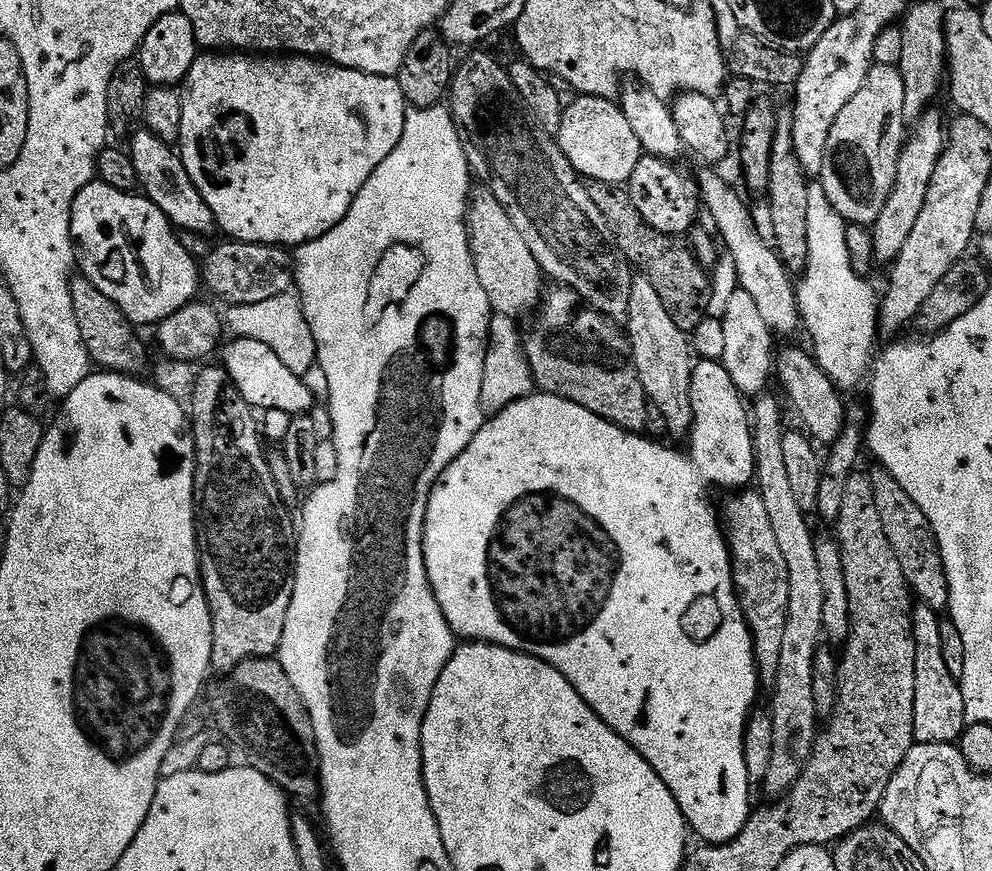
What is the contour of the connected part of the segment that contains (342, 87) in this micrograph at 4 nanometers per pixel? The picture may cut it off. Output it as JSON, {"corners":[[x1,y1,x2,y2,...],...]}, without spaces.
{"corners":[[200,54,197,55,192,69,188,71,188,77,182,81,182,130,180,131,180,139,178,141,178,151,182,162,186,166,186,170,190,174,190,178,194,182,194,186,198,186,198,190,202,194,206,206,210,206,210,210,216,219,217,229,219,229,221,233,224,231,225,234,228,235,225,237,231,238,233,241,241,244,299,246,308,240,317,240,319,236,326,234,334,226,338,226,338,222,342,222,342,218,346,218,346,214,350,210,354,198,362,190,362,186,366,186,370,174,374,174,374,170,378,166,382,166,382,162,386,162,390,150,394,150,394,146,398,146,398,142,402,138,402,130,404,129,404,123,406,122,409,111,410,105,402,94,402,86,396,76,375,76,374,74,366,74,358,70,343,68,337,64,329,64,327,60,298,56,295,54,280,54,275,58,268,54]]}

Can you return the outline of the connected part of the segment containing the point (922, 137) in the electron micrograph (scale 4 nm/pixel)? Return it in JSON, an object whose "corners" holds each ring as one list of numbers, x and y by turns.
{"corners":[[929,110,915,121,913,130,905,139,904,149,898,158,898,172,894,182,894,190,890,198,886,198,886,206,882,206,882,214,878,214,875,224,871,225,872,241,877,261,895,262,902,246,906,246,906,238,914,231,918,222,918,214,922,214,922,206,926,206,926,194,930,190,930,182,934,178,934,170,938,166,940,156,946,143,946,119,940,112]]}

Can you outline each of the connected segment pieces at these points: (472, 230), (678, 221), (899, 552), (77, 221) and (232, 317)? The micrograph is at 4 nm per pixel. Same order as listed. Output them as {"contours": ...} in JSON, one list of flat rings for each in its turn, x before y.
{"contours":[[[480,186,473,191,468,205,467,222,468,241,472,255,476,258,478,282,482,282,486,298,490,298,493,313,513,318,520,318,523,312,531,313,545,295,546,277,530,246,526,246,514,222,510,222,510,214,506,214,502,202,498,202,498,198,494,198,487,187]],[[641,155,634,174,626,185,638,214,654,230,667,236,683,237,691,233,694,227,692,219,696,211,701,211,702,197,697,177,687,176,680,168,675,168,673,161,659,156]],[[881,468,875,471,874,474,869,475,869,479,876,508,878,508,886,538,902,568,906,585,921,603,937,614,943,613,949,604,948,576,945,564,942,562,940,545,929,524,929,519,889,472]],[[99,182,87,184,74,198,72,207,72,238,76,246,78,268,83,279,91,282,110,302,122,310,122,314,133,326,140,324,159,325,178,310,197,299,196,291,202,288,202,272,198,260,186,252,179,242,177,229,171,220,154,206,154,202,143,194,114,190]],[[289,294,270,298,266,302,254,302,254,306,231,305,226,312,226,328,233,337,254,339,270,346,278,359,292,370,294,374,307,377,307,372,317,367,316,343,314,334,310,334,310,326,304,317,304,308,300,305,299,295]]]}

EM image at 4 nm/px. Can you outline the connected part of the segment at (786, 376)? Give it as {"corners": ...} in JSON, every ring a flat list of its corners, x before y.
{"corners":[[788,348,784,353,779,353,774,364,774,372,780,376,780,384,784,387,784,392,788,395,790,403,796,407,796,412,800,415,803,431,817,445,825,444,831,446,842,434,844,421,846,419,846,403,842,397,841,389,830,379,821,368,816,365,816,358,811,351,800,348]]}

